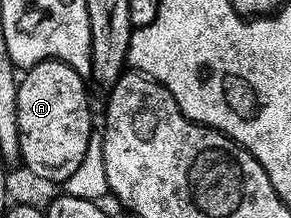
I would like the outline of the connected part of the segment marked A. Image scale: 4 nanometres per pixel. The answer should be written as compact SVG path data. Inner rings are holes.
M47 59L23 72L18 83L19 158L24 159L30 174L60 185L78 169L82 157L86 157L94 131L92 107L84 83L85 76L60 59Z

